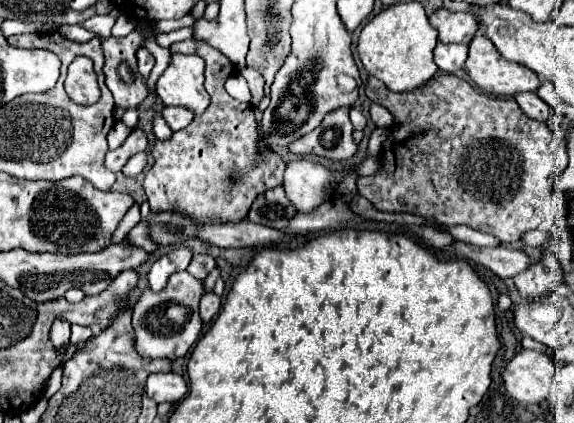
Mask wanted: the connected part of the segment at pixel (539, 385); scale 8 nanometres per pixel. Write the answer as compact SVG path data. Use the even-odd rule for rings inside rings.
M522 349L506 365L502 377L510 397L522 405L534 405L548 397L554 373L554 361L546 353Z

